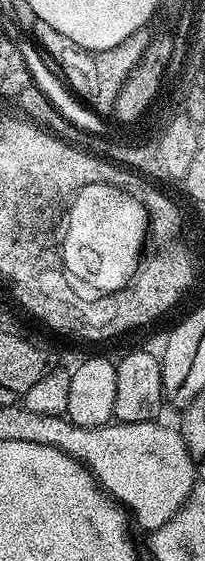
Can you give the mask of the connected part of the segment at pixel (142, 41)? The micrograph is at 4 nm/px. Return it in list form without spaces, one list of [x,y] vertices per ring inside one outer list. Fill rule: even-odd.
[[[37,20],[31,29],[35,41],[41,50],[54,62],[59,63],[58,69],[62,72],[70,89],[80,99],[87,103],[94,111],[109,111],[116,105],[118,94],[132,69],[141,60],[148,48],[150,33],[141,29],[122,42],[121,46],[113,47],[107,53],[91,53],[78,43],[72,42],[65,34],[59,33],[55,26]]]

